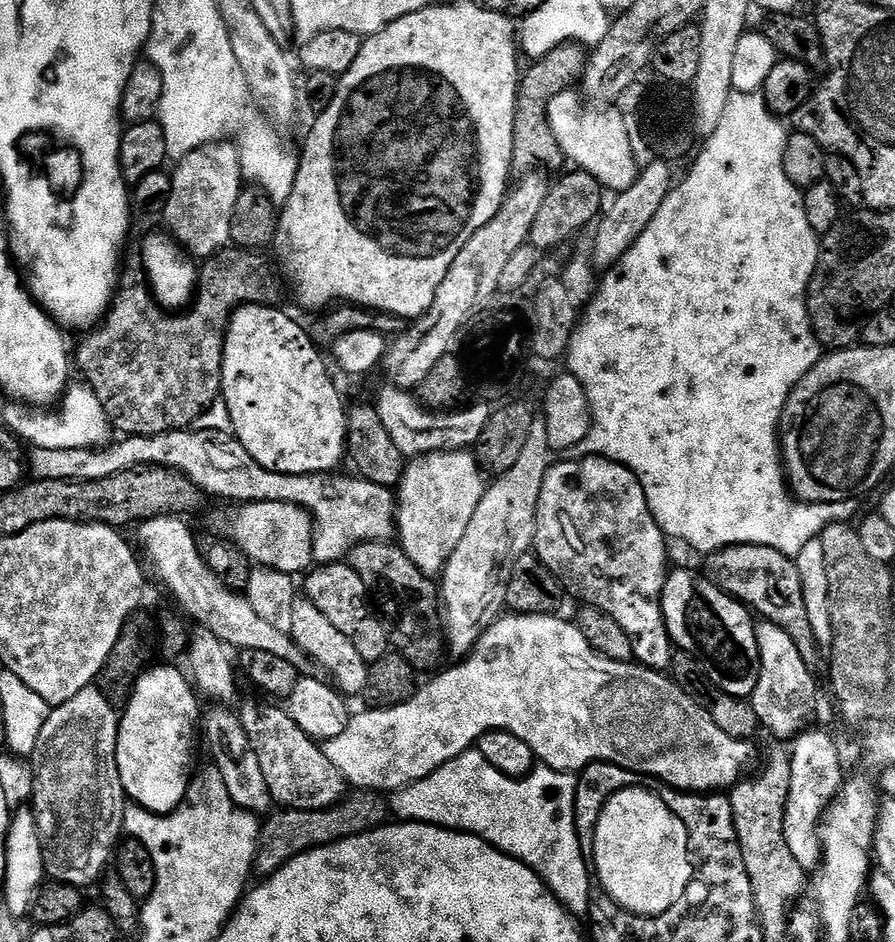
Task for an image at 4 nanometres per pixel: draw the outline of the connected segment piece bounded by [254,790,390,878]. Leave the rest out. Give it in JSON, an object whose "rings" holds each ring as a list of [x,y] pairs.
{"rings":[[[356,790],[345,795],[340,803],[333,804],[330,808],[313,812],[280,810],[277,813],[277,816],[270,817],[260,828],[254,861],[255,875],[260,875],[260,878],[274,875],[281,866],[289,864],[295,856],[300,856],[311,848],[336,844],[340,840],[360,836],[364,832],[372,831],[373,828],[381,827],[389,819],[390,808],[381,793]]]}

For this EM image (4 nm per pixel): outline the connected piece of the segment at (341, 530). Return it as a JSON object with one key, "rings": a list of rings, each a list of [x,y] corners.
{"rings":[[[264,468],[264,496],[270,496],[270,501],[286,504],[297,504],[308,511],[314,523],[312,541],[312,559],[320,566],[343,561],[354,547],[374,541],[387,541],[390,534],[395,533],[396,496],[370,481],[341,474],[320,473],[318,475],[282,475],[281,472],[268,471]]]}

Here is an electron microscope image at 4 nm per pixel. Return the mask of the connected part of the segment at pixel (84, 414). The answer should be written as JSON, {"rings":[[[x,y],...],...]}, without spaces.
{"rings":[[[78,386],[74,390],[69,389],[62,398],[61,403],[62,404],[62,410],[60,413],[58,412],[48,412],[49,409],[46,408],[35,408],[26,404],[12,404],[14,406],[8,407],[4,412],[4,420],[7,424],[7,426],[14,432],[16,432],[22,439],[30,442],[29,445],[31,447],[40,448],[40,449],[46,449],[46,450],[66,450],[66,449],[82,449],[82,448],[101,448],[105,447],[108,443],[110,438],[108,438],[108,435],[113,435],[114,429],[112,426],[112,423],[110,423],[110,420],[108,418],[108,414],[106,412],[106,409],[104,405],[100,402],[100,400],[97,398],[95,393],[92,391],[92,389],[88,386]]]}

